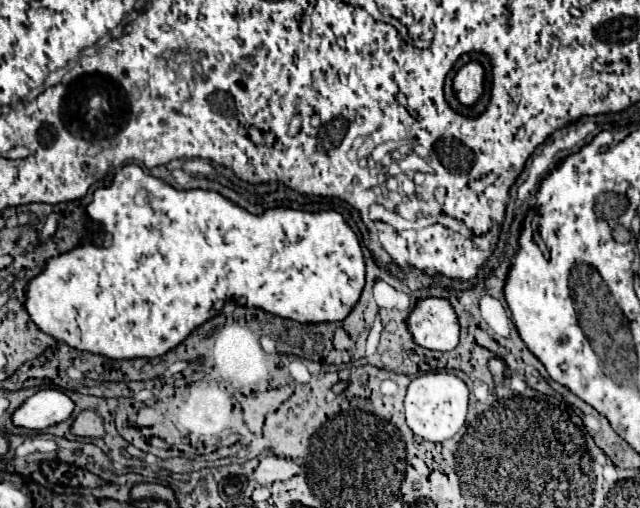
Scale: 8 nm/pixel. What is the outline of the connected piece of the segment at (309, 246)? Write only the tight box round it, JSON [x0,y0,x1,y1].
[26,164,364,360]

